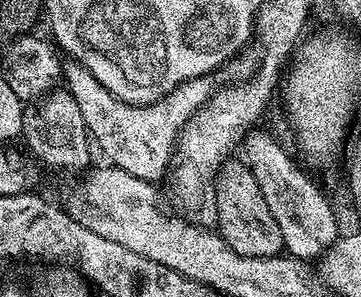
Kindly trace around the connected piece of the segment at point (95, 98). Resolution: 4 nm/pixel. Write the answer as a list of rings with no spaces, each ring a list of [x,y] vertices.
[[[75,61],[63,64],[62,79],[74,101],[78,101],[78,109],[82,109],[82,121],[98,151],[100,146],[101,153],[108,158],[105,160],[111,166],[126,169],[126,173],[153,185],[159,184],[159,179],[161,182],[169,174],[180,131],[206,102],[205,84],[193,81],[183,83],[159,103],[135,107],[114,97],[82,64]]]

